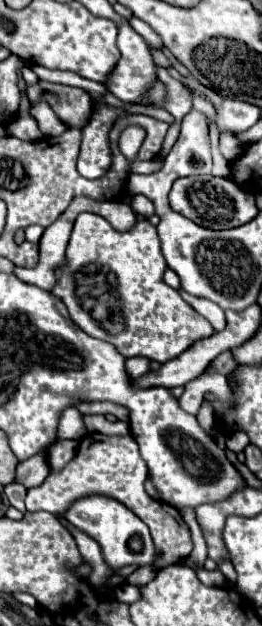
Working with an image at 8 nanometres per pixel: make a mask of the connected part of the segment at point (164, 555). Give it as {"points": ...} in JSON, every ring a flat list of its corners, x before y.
{"points":[[86,434,80,440,78,454,60,470,52,472,40,486,28,490,26,508,28,512,50,512,56,518,64,518,70,504,86,496,110,496,124,506,128,506,148,528,158,552,156,568,166,568,184,560,192,552,190,528,182,520,182,514,160,500,154,500,146,494,144,482,148,478,148,468,138,454,138,444,132,436,104,436,104,434]]}

